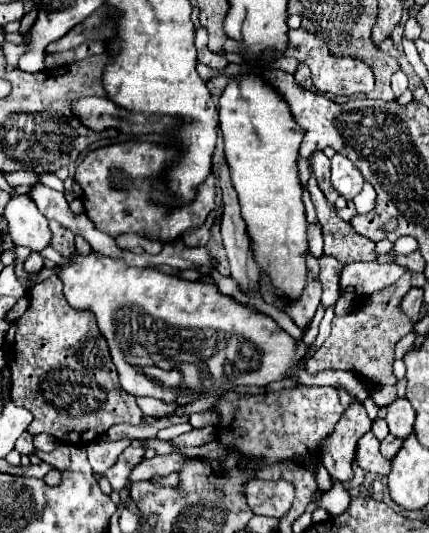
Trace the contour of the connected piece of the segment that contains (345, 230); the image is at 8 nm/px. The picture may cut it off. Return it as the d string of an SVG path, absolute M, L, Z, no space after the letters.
M310 169L310 179L308 179L308 191L316 207L322 231L324 231L324 251L336 257L340 263L374 261L376 259L374 241L356 233L350 221L344 221L338 217L336 207L328 203L324 193L320 191L312 169Z

